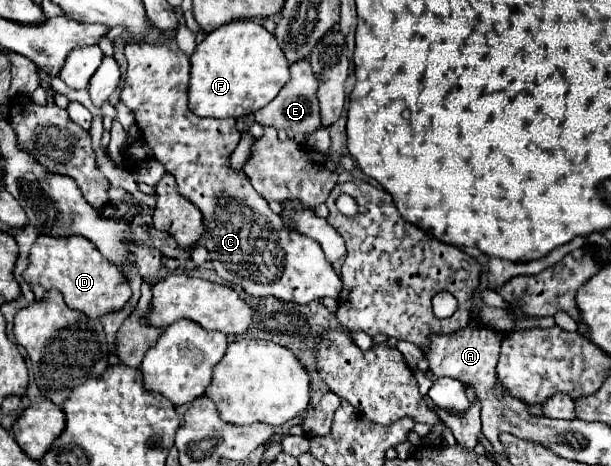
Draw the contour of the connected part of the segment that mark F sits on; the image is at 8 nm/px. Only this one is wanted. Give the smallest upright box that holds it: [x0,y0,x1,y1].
[189,21,289,117]

